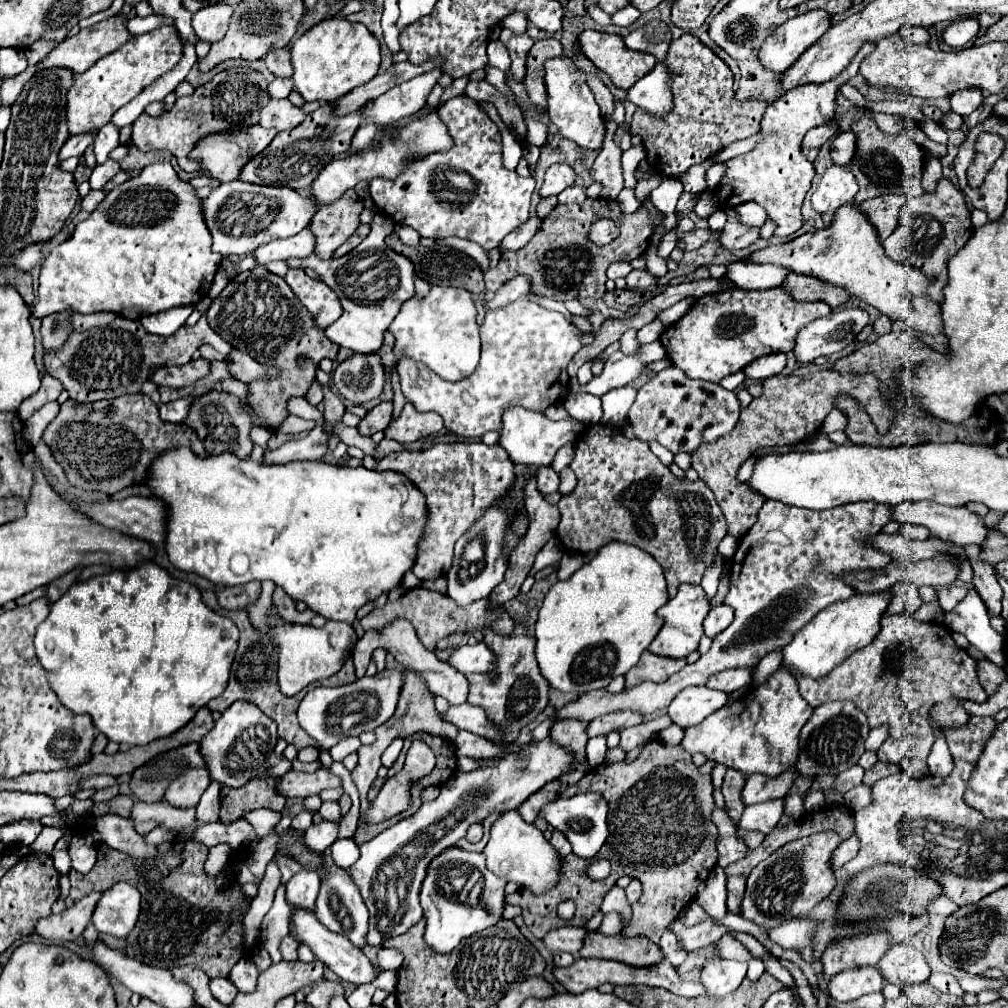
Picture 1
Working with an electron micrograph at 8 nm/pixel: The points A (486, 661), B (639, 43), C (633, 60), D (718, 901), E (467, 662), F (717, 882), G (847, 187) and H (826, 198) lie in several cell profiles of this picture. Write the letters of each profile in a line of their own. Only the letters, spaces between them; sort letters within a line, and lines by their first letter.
A E
B
C
D F
G H

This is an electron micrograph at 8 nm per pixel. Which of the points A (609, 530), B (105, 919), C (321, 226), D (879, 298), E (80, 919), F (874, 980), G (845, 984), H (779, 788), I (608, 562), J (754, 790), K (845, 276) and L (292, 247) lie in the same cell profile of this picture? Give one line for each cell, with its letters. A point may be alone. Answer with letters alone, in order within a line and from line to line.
A
B
C
D K
E
F G
H J
I
L

